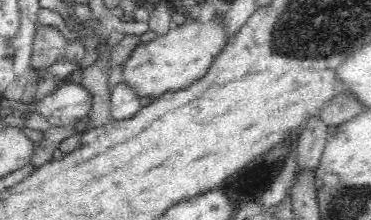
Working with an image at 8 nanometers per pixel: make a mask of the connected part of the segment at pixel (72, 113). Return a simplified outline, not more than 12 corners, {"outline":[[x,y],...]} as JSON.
{"outline":[[66,81],[27,111],[53,127],[73,126],[91,110],[91,93]]}

